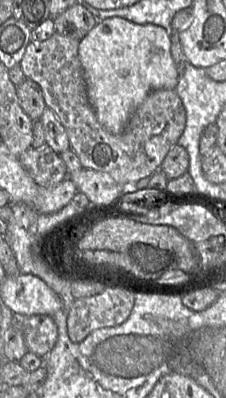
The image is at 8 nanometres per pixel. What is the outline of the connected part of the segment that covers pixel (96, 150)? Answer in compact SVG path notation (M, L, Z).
M55 32L42 42L30 42L20 66L25 78L37 83L46 106L52 109L65 127L70 149L80 159L83 168L109 174L117 183L136 183L151 176L170 148L175 145L185 127L185 109L175 89L150 92L129 119L123 131L113 135L98 122L88 101L83 69L79 59L80 40Z

